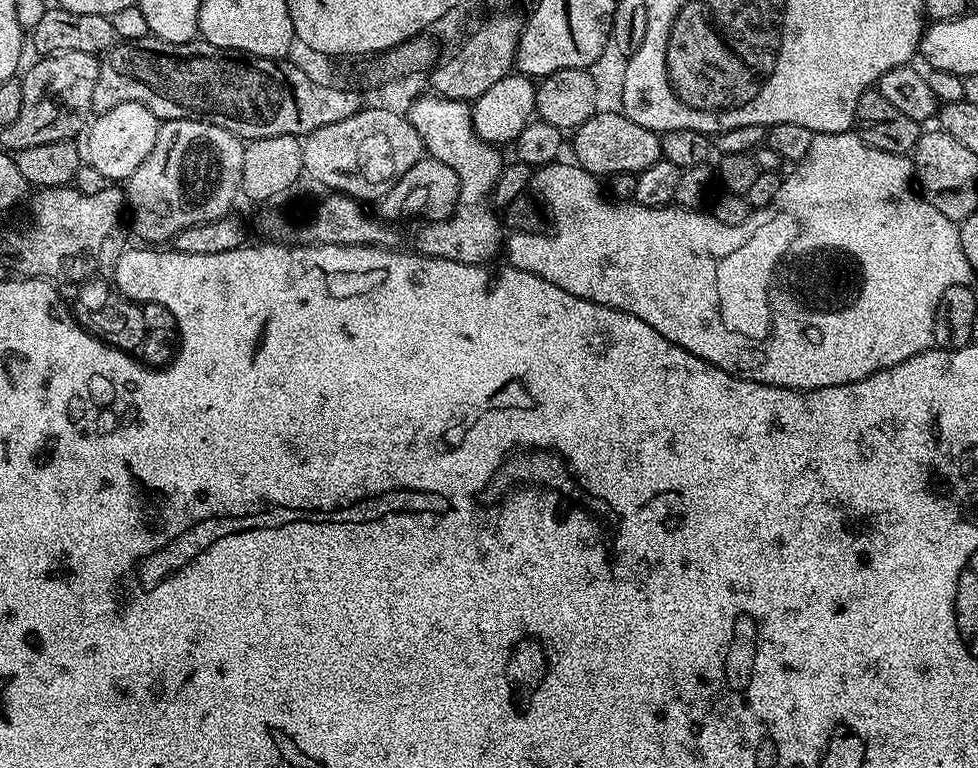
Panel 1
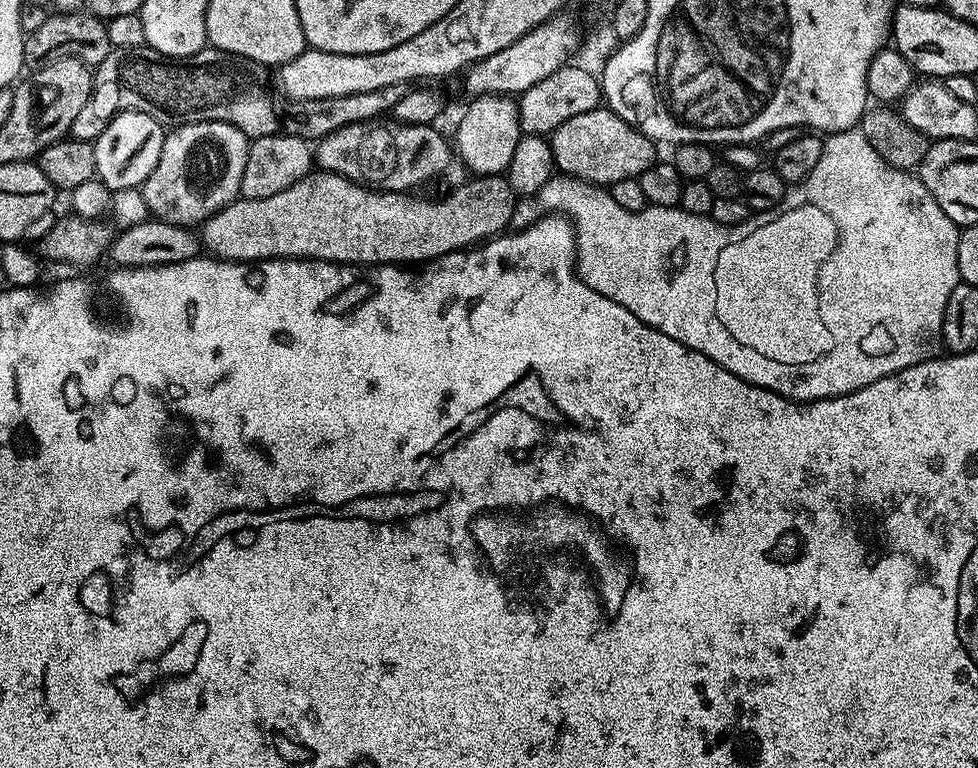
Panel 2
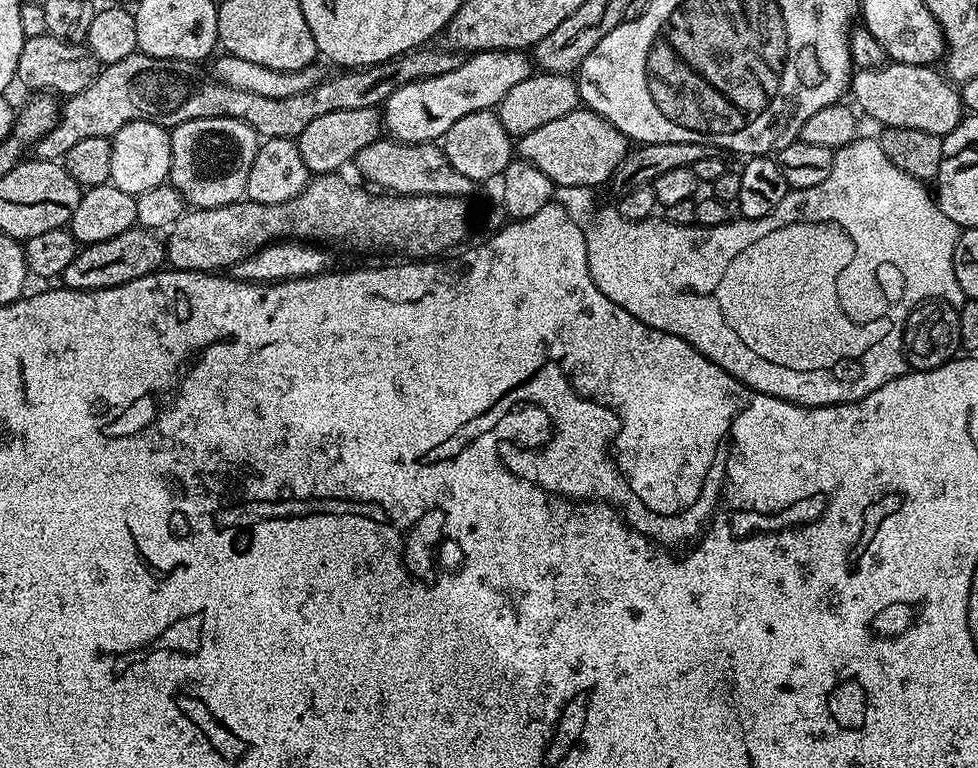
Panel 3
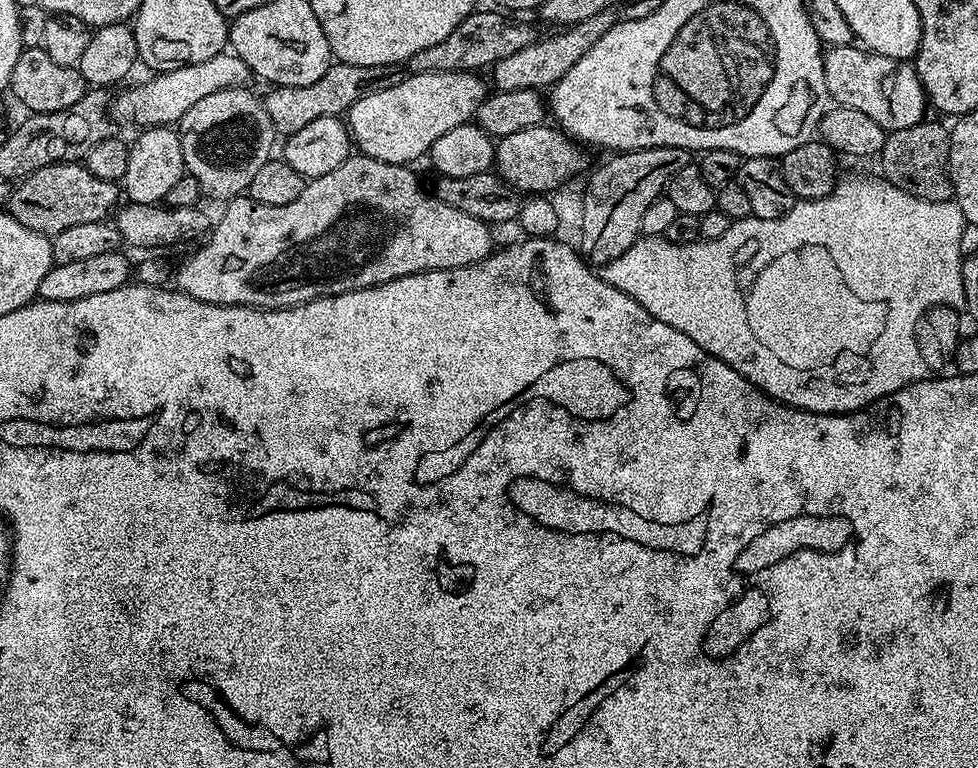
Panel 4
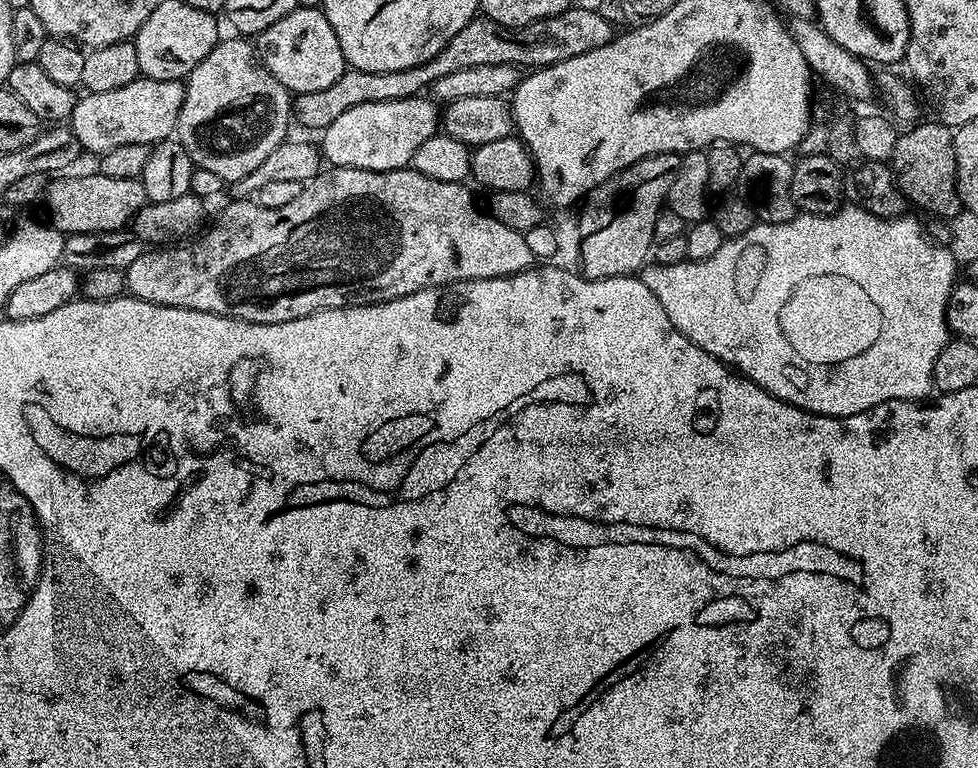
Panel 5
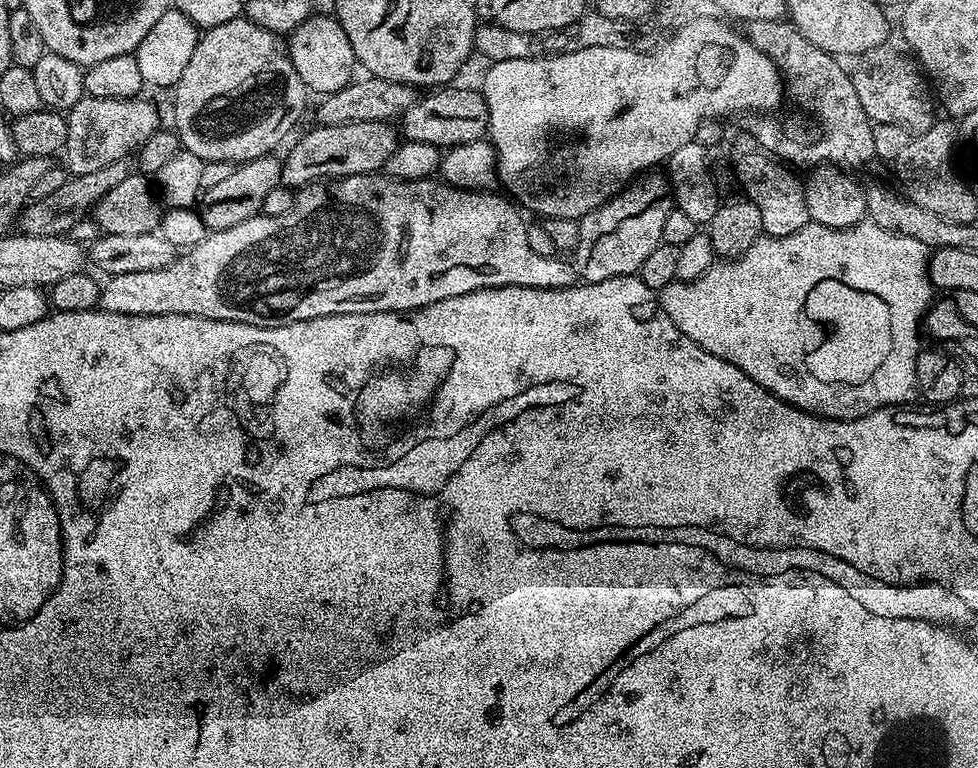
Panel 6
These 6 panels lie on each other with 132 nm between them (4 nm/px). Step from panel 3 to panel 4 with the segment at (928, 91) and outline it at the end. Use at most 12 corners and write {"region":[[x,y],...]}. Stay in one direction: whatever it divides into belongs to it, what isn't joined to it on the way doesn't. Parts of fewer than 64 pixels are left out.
{"region":[[829,47],[826,90],[885,133],[925,119],[909,61]]}

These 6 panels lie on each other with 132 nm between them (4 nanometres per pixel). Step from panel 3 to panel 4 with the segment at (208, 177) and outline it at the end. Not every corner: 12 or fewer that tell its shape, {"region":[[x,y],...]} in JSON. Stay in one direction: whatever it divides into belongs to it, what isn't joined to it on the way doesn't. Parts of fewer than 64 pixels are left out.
{"region":[[247,87],[194,102],[178,135],[204,196],[247,193],[278,133]]}

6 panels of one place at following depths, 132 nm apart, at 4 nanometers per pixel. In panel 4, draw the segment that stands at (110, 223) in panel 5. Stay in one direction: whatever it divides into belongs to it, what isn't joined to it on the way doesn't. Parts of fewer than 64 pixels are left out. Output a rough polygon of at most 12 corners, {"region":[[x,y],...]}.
{"region":[[83,163],[13,187],[7,211],[51,238],[107,221],[121,189]]}

